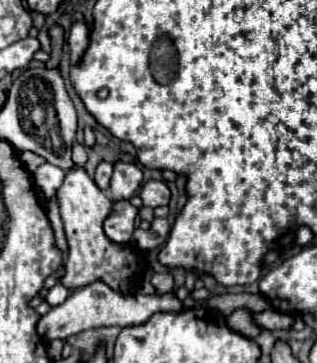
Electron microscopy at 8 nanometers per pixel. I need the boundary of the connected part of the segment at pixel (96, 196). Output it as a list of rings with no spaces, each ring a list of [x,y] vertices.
[[[72,168],[70,172],[66,172],[66,178],[58,188],[56,196],[64,222],[64,234],[68,240],[68,256],[64,262],[64,274],[60,278],[60,284],[64,284],[68,290],[78,290],[82,286],[88,286],[90,282],[102,280],[120,294],[132,294],[144,278],[146,264],[140,252],[134,250],[134,246],[112,242],[104,234],[102,224],[112,208],[112,200],[108,198],[108,194],[94,184],[86,170]]]

